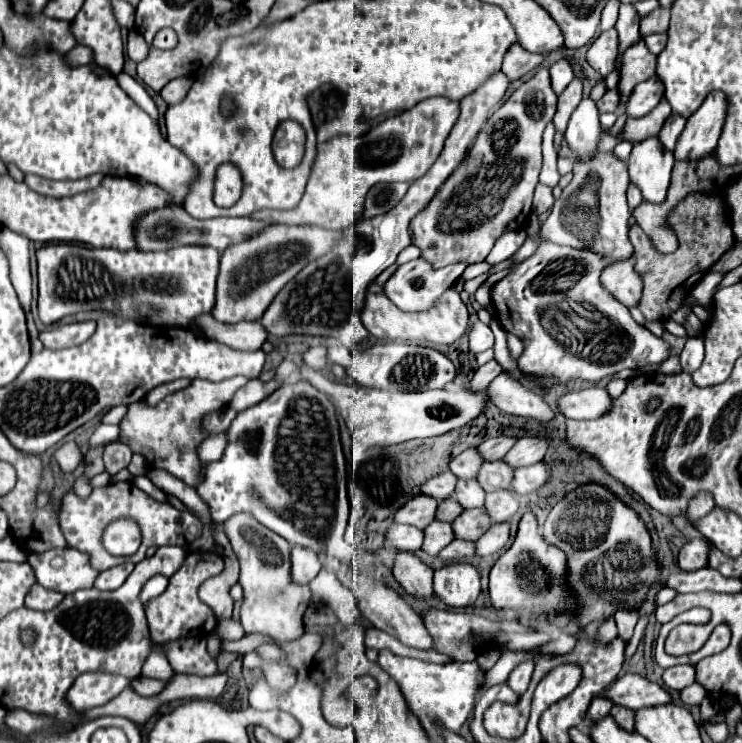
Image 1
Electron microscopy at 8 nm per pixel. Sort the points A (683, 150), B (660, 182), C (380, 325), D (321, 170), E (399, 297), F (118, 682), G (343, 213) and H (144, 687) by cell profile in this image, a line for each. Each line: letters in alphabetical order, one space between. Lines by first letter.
A
B
C
D G
E
F
H

